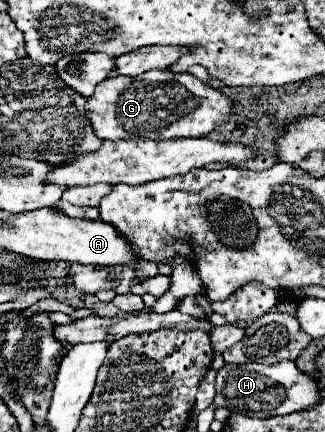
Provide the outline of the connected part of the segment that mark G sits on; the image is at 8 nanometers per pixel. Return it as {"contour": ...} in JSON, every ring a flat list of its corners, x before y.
{"contour":[[147,71,137,77,115,75,95,87,87,111,99,139,175,139,205,137,235,113,235,103,219,89,209,87,191,73]]}

